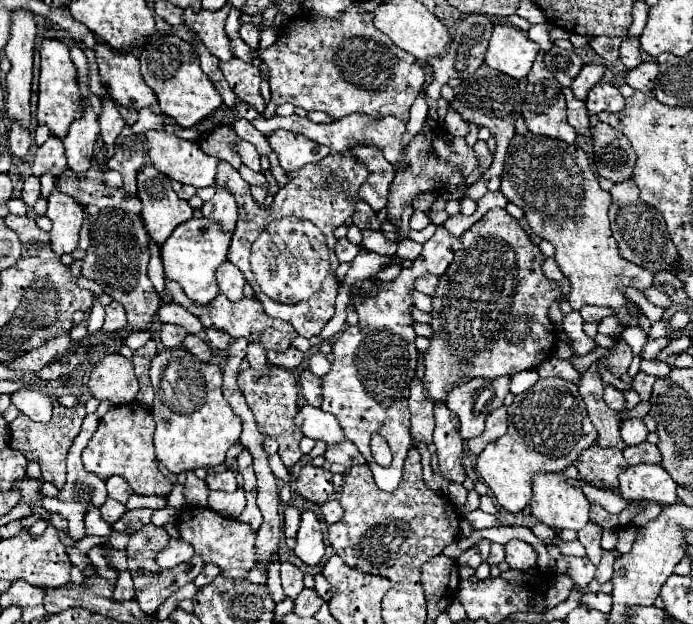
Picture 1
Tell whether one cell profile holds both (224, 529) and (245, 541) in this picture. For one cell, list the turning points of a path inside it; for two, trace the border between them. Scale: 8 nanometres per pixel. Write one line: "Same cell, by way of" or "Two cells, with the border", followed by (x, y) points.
Same cell, by way of (236, 529)

